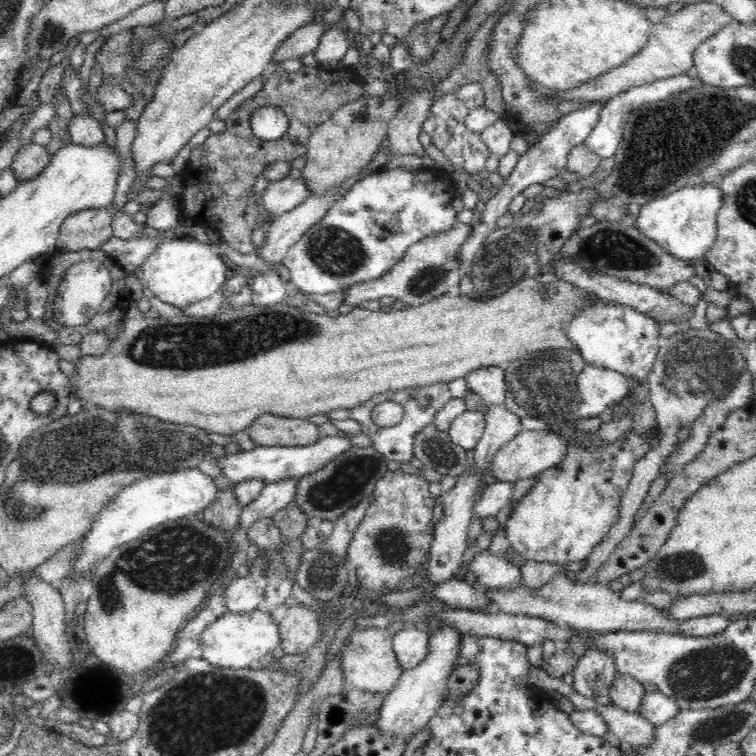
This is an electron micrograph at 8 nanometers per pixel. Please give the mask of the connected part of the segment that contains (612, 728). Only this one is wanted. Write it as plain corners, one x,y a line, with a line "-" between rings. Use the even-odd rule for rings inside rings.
597,704
598,711
608,725
608,731
620,738
623,745
648,748
654,742
654,725
641,712
628,712
616,704

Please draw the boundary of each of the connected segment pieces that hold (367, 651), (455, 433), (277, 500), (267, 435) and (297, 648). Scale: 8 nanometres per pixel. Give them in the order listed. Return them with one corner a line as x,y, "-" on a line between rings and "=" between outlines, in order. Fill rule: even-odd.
378,626
355,628
350,635
348,646
341,648
345,682
364,692
379,692
382,695
388,695
403,673
392,642
393,636
390,635
388,628
=
466,410
454,419
449,429
453,444
466,452
474,449
485,432
485,414
482,411
=
300,478
287,479
266,485
254,502
243,506
239,525
242,530
248,530
252,524
263,518
273,517
279,510
293,502
298,490
=
264,414
247,430
257,446
310,446
323,435
310,419
=
306,605
289,607
286,615
278,622
280,647
286,655
295,655
310,650
321,637
320,617

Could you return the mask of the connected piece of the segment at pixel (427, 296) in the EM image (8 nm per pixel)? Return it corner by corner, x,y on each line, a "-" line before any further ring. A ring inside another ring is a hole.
473,222
470,224
457,224
448,232
438,232
438,234
432,234
426,238
422,238
420,242
408,246
405,254
402,257
400,262
397,262
386,274
382,274
380,278
372,279
368,282
352,284
344,292
343,304
348,304
348,306
358,306
364,300
371,300
378,304
380,298
384,296
391,296
395,300
402,300
402,302
408,307
415,307
424,304
425,302
437,299
439,296
446,295
448,288
451,286
458,286
462,282
463,272
466,268
472,266
466,266
459,262
457,258
457,252
460,250
461,244
465,241
465,238
468,238
468,235
472,232
474,228

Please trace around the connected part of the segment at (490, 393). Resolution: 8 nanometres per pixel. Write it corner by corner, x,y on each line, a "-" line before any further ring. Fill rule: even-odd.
504,365
472,371
465,376
465,379
467,388
482,397
486,408
492,404
505,404
507,382

